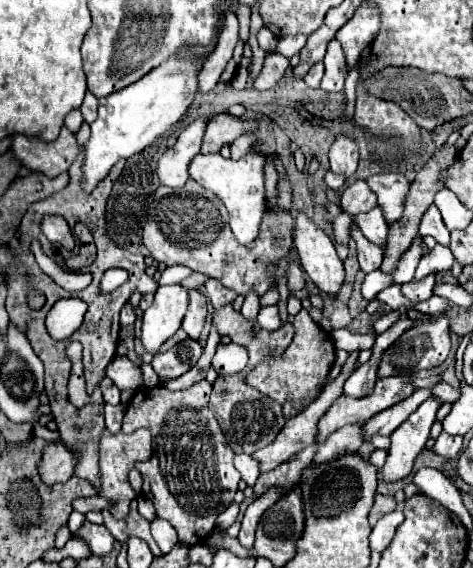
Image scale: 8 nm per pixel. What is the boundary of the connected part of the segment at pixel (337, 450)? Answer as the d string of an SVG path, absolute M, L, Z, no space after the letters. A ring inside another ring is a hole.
M354 424L354 426L344 426L336 432L332 432L324 442L316 444L316 454L314 454L314 464L326 464L332 462L334 458L348 454L348 452L356 452L362 446L362 424Z

